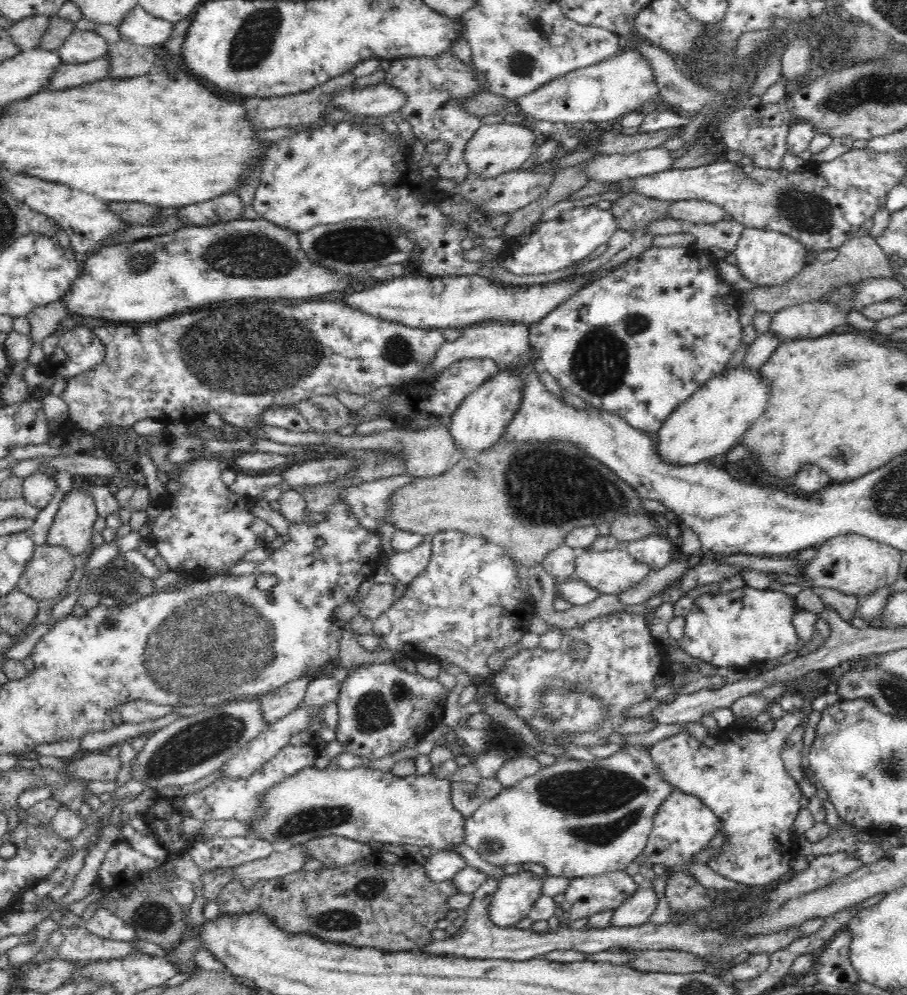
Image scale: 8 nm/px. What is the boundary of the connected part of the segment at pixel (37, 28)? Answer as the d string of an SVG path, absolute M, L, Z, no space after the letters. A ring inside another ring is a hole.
M46 14L28 16L6 29L10 39L24 51L32 50L38 46L42 35L48 30L51 17Z

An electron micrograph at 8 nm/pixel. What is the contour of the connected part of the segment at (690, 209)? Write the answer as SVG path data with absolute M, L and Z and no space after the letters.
M701 200L672 201L668 206L672 219L694 222L695 224L715 224L723 220L726 211L715 204Z

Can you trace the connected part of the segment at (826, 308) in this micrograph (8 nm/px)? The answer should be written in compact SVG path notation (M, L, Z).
M813 300L793 307L784 308L772 315L769 326L772 333L780 337L780 342L788 339L801 339L802 337L818 338L832 332L836 326L847 324L849 312L830 302Z

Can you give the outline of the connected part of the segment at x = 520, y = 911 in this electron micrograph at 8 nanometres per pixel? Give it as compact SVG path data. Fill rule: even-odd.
M530 871L504 875L499 880L498 888L488 908L489 920L496 927L508 928L527 918L536 900L539 900L540 896L543 895L542 884L544 884L544 880L544 877L540 877Z

